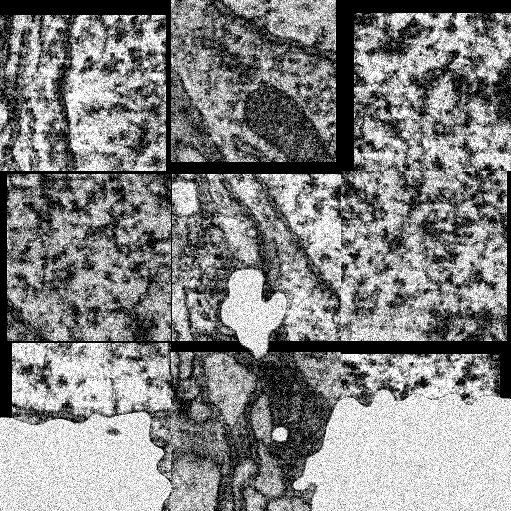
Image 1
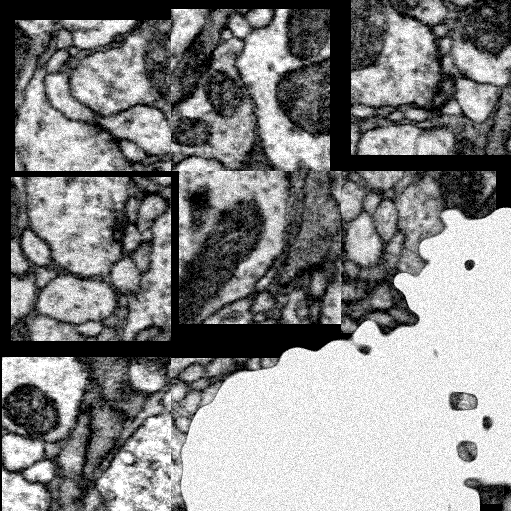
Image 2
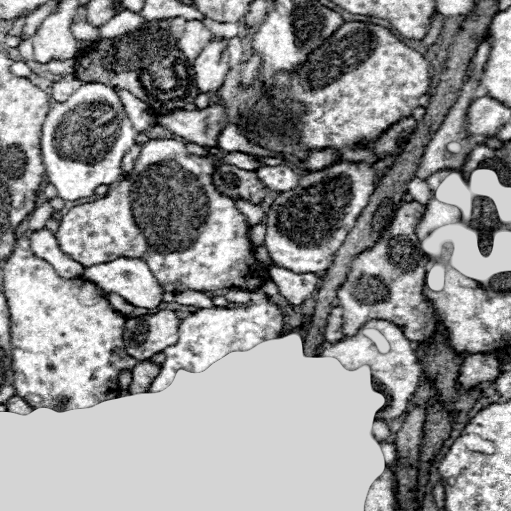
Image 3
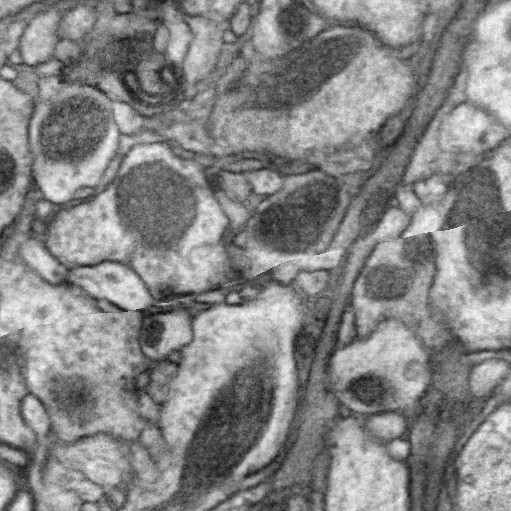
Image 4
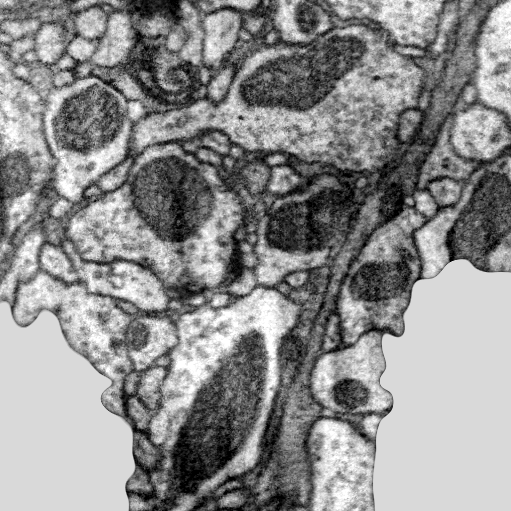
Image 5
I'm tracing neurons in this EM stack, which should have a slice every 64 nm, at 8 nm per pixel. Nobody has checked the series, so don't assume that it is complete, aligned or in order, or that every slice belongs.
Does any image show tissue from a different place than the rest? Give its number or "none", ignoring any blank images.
1

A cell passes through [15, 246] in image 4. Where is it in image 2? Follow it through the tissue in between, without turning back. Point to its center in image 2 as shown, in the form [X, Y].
[58, 60]

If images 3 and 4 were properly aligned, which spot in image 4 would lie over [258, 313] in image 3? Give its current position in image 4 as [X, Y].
[272, 310]

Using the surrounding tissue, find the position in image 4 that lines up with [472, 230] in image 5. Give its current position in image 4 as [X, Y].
[486, 227]

